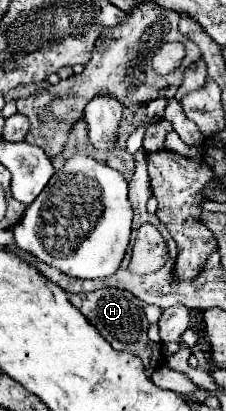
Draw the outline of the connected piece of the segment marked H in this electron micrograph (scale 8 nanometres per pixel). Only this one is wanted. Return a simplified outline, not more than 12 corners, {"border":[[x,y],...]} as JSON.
{"border":[[122,289],[68,295],[116,351],[148,363],[144,303]]}

